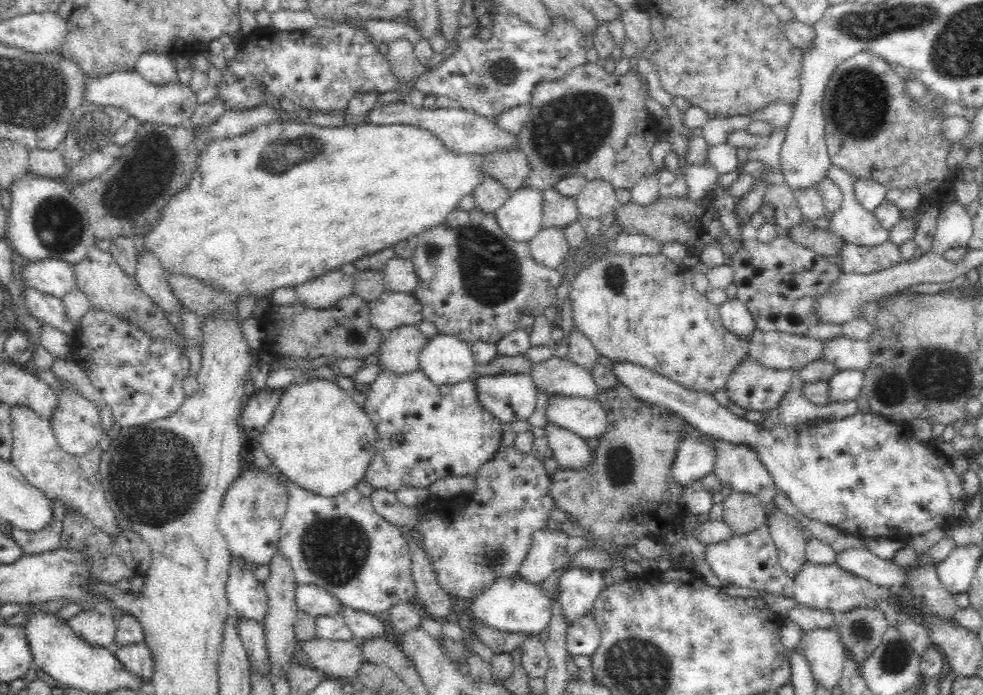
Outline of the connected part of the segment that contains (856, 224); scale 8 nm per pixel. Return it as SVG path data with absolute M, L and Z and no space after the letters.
M832 166L828 170L827 180L834 182L841 190L843 201L840 210L837 210L829 221L827 229L834 236L842 236L846 243L859 245L860 247L874 247L889 241L889 232L883 228L878 219L873 215L873 211L866 210L854 196L853 185L855 178L842 171L838 166Z

